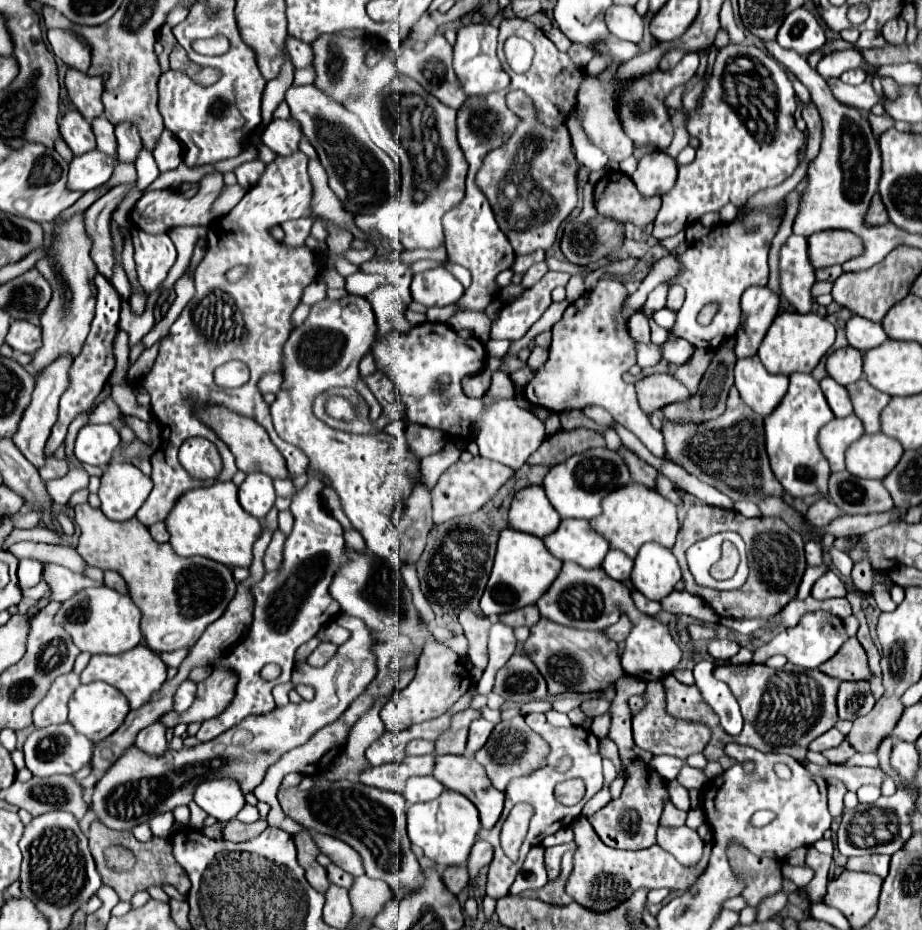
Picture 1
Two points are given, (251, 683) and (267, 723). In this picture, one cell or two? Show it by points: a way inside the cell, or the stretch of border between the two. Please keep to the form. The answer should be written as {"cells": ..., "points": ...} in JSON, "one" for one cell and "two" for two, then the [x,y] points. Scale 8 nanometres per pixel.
{"cells":"two","points":[[200,743],[213,741],[217,736],[233,729],[233,726],[242,722],[245,718],[252,715],[269,713],[276,707]]}

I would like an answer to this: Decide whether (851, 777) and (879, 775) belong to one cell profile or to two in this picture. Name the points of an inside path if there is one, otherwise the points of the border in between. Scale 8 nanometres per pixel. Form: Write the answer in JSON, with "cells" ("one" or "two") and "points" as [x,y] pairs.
{"cells":"one","points":[[865,778]]}

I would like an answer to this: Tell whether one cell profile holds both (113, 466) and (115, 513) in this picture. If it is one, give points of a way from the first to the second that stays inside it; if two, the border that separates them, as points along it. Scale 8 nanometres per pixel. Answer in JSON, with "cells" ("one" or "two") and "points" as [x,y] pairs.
{"cells":"one","points":[[111,514]]}

